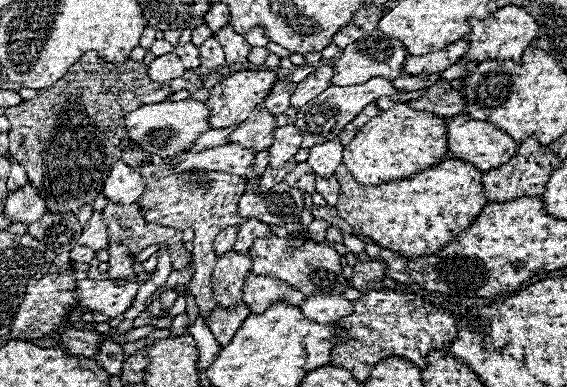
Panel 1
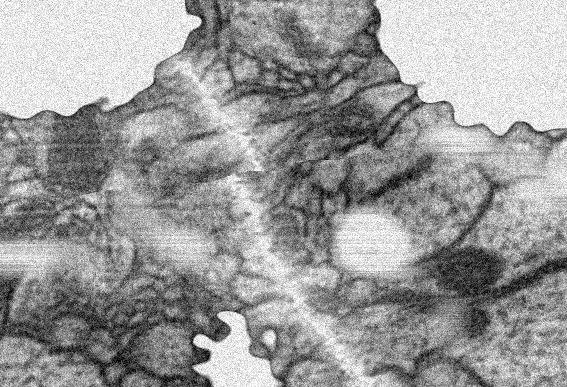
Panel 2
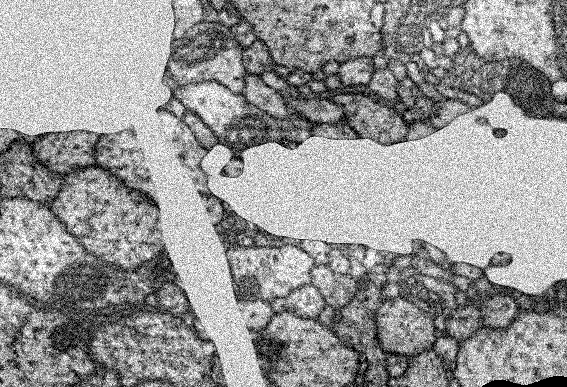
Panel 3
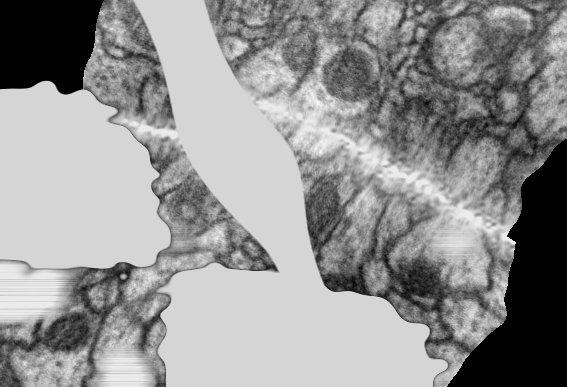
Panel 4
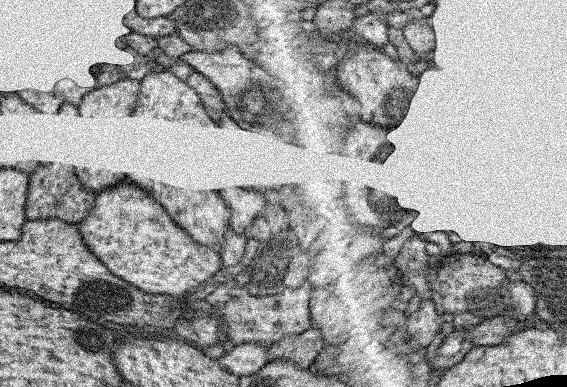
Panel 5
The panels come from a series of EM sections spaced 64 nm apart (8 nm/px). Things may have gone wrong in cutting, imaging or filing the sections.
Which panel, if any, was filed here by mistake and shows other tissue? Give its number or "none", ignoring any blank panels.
none

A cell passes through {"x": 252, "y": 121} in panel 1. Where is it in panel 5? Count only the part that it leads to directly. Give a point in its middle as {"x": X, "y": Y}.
{"x": 333, "y": 119}

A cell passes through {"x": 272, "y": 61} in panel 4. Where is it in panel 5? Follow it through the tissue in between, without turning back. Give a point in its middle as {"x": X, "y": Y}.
{"x": 386, "y": 93}

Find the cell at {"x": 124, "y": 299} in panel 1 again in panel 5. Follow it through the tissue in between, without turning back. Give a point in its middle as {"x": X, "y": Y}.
{"x": 473, "y": 285}

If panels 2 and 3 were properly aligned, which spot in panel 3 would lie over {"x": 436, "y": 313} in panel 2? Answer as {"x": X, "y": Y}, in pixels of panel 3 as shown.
{"x": 99, "y": 325}

